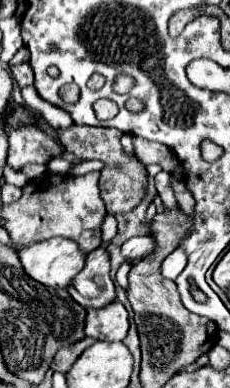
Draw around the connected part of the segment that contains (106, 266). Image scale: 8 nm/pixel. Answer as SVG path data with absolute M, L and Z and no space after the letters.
M96 248L86 256L86 266L68 286L72 298L84 308L102 308L116 298L116 288L110 278L110 256L106 248Z

